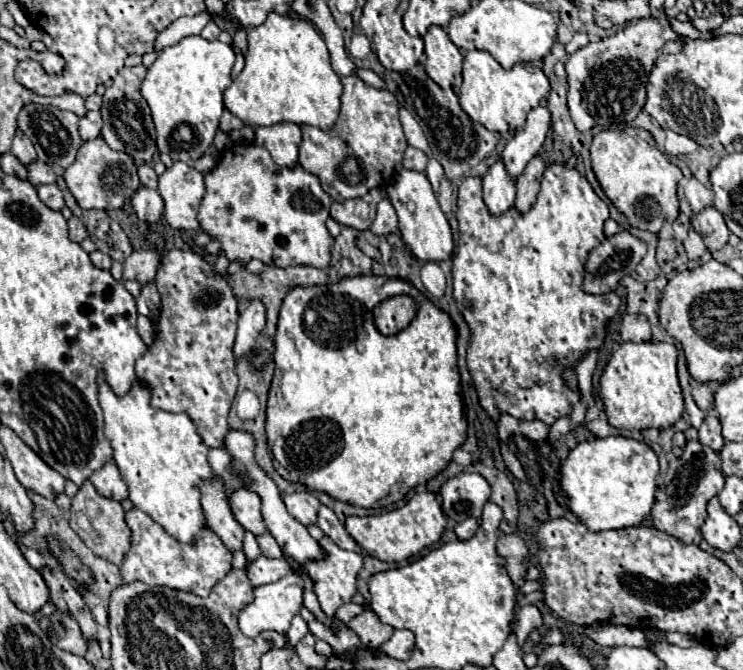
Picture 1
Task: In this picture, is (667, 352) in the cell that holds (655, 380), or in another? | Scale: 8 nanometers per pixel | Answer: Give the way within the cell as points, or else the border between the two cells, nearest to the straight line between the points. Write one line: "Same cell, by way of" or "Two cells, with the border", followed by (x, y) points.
Same cell, by way of (663, 367)

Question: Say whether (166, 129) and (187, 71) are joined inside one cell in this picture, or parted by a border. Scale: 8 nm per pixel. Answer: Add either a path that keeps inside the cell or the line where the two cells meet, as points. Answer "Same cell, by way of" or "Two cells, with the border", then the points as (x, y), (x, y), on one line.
Same cell, by way of (169, 91), (178, 83)

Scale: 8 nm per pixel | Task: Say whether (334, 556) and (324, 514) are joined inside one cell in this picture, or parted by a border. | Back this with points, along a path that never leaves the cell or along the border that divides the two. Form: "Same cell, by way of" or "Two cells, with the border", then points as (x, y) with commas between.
Two cells, with the border (324, 535), (330, 537), (339, 547), (341, 547), (341, 549), (362, 553)

